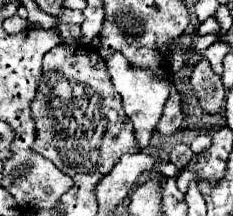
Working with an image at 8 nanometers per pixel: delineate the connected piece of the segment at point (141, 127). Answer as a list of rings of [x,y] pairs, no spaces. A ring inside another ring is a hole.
[[[115,53],[113,57],[107,59],[107,69],[109,69],[109,75],[113,79],[113,85],[117,89],[117,93],[123,97],[123,107],[125,107],[125,113],[127,117],[133,121],[135,125],[135,137],[139,141],[141,147],[145,147],[151,139],[151,133],[163,113],[163,105],[169,97],[169,89],[167,89],[167,83],[165,81],[159,81],[155,75],[147,73],[147,71],[137,71],[129,65],[129,61],[121,55],[121,53]]]

